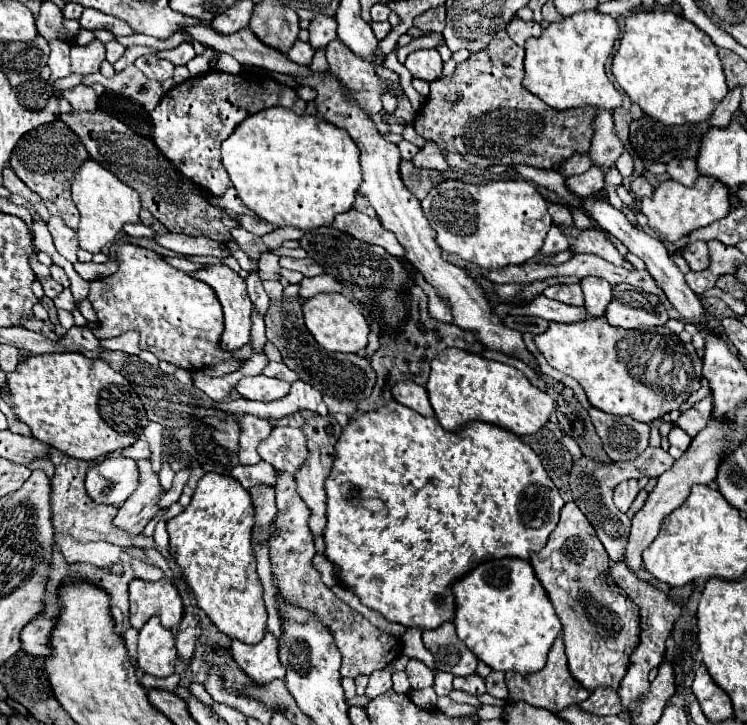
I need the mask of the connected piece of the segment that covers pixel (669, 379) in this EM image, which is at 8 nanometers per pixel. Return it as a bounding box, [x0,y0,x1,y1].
[535,316,701,422]

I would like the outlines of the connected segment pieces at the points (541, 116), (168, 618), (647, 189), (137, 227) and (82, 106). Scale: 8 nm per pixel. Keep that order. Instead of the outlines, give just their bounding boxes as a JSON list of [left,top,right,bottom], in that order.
[[415,30,597,174],[129,578,183,628],[631,176,653,196],[123,224,155,238],[61,86,97,112]]

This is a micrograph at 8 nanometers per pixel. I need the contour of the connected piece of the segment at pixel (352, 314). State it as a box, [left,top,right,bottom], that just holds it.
[303,294,369,352]

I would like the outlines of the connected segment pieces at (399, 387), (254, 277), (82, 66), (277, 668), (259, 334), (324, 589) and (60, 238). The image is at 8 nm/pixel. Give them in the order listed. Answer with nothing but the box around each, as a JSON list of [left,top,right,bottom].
[[391,382,435,416],[245,268,269,314],[71,38,105,76],[229,632,285,684],[251,312,265,352],[269,472,401,678],[47,218,79,262]]

